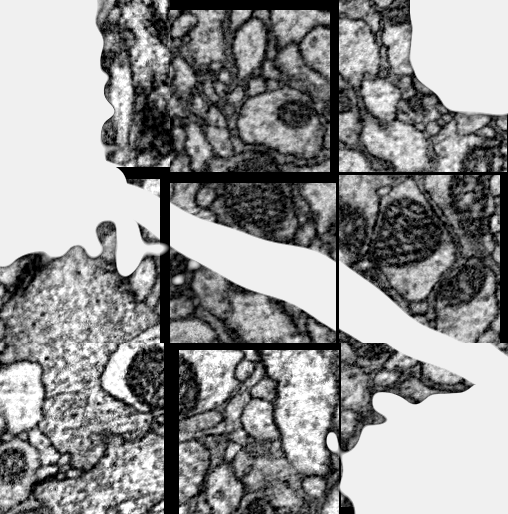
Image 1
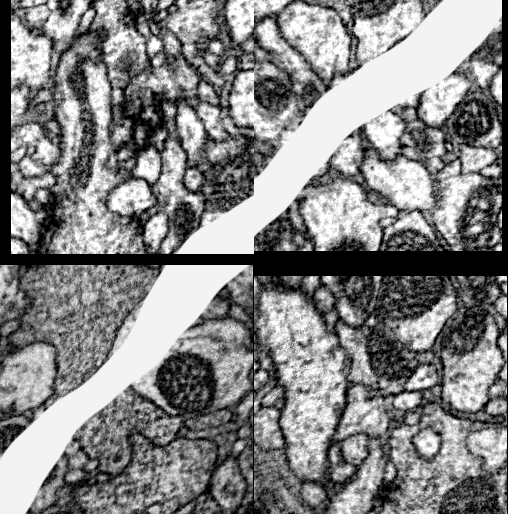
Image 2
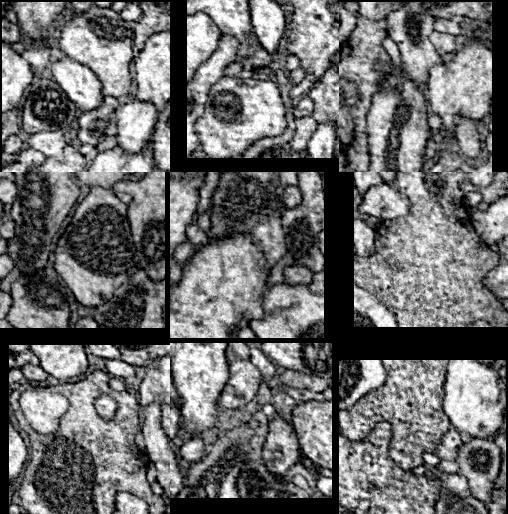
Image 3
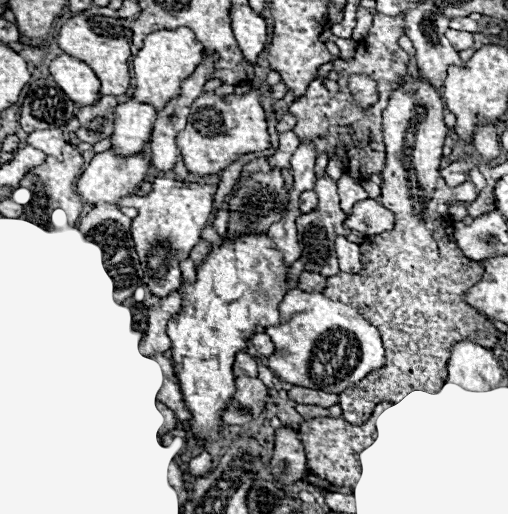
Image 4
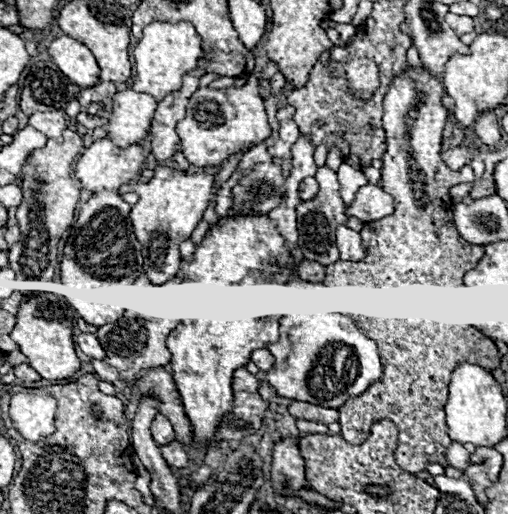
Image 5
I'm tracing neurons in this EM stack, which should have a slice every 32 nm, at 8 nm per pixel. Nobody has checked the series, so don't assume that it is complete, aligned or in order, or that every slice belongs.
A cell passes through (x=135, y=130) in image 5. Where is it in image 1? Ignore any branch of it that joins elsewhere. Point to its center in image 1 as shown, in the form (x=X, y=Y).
(x=379, y=97)

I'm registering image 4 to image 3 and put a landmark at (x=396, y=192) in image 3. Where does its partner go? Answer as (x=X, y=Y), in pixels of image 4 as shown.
(x=381, y=208)

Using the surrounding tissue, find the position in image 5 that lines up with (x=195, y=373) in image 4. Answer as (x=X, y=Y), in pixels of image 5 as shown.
(x=195, y=389)

